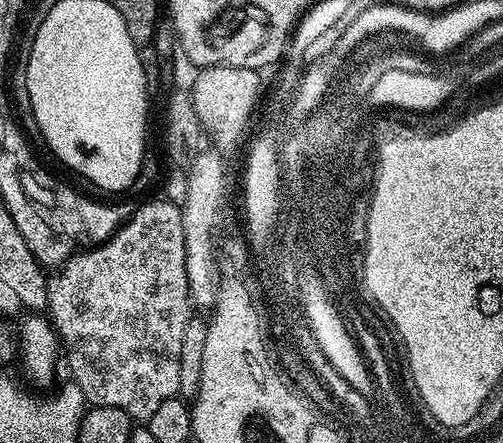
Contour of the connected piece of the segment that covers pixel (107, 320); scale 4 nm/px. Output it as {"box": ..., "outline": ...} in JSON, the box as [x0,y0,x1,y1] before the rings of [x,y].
{"box":[47,200,190,420],"outline":[[[167,200],[148,202],[136,211],[131,211],[130,217],[121,225],[120,229],[107,242],[85,249],[83,252],[73,253],[72,257],[59,267],[58,272],[47,279],[48,308],[47,317],[50,319],[59,341],[68,350],[68,370],[71,381],[84,394],[85,403],[93,406],[109,406],[122,408],[133,420],[146,420],[154,416],[154,411],[166,400],[177,397],[180,392],[178,384],[178,368],[182,360],[182,332],[186,328],[190,317],[190,299],[188,296],[188,281],[186,280],[186,244],[183,240],[183,222],[181,207]]]}

